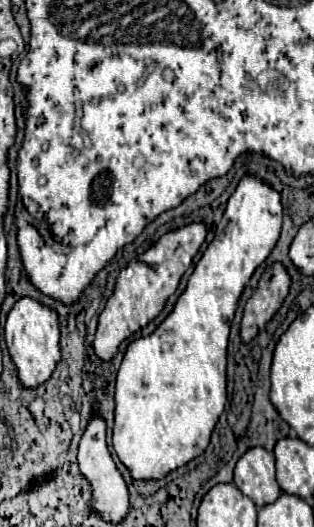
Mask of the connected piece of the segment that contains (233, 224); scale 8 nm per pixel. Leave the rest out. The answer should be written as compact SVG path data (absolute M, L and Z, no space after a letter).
M244 177L228 199L216 235L202 259L196 263L184 293L178 297L174 311L148 337L128 345L116 377L116 411L114 411L114 451L128 467L130 477L144 481L164 479L170 471L200 457L210 443L210 435L226 405L226 347L230 325L238 299L256 267L272 253L282 227L280 195L256 177Z

